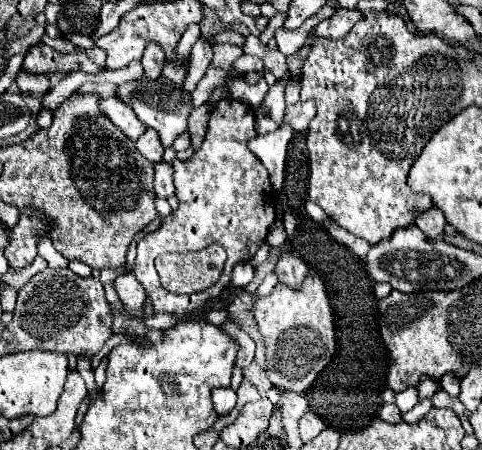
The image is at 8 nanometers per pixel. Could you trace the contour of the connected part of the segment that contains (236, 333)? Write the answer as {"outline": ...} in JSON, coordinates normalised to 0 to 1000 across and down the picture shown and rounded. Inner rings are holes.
{"outline":[[[461,718],[456,722],[456,731],[473,744],[477,740],[477,749],[494,762],[494,784],[490,784],[490,811],[494,816],[510,816],[519,802],[523,802],[523,793],[527,793],[527,758],[515,749],[515,740],[506,740],[490,718]]]}

